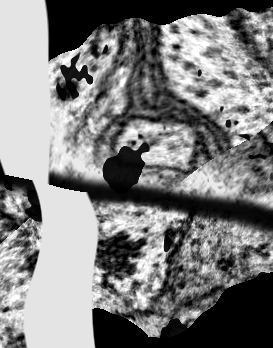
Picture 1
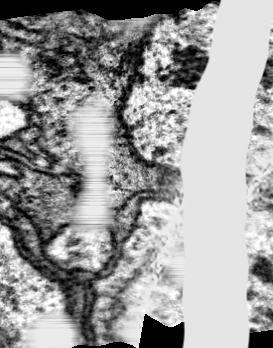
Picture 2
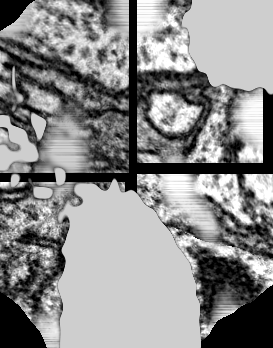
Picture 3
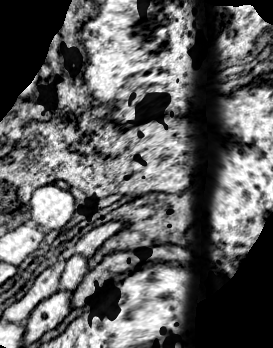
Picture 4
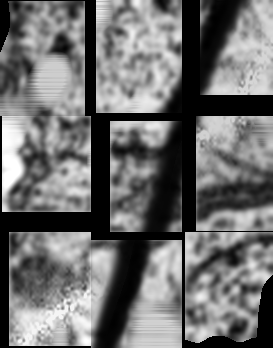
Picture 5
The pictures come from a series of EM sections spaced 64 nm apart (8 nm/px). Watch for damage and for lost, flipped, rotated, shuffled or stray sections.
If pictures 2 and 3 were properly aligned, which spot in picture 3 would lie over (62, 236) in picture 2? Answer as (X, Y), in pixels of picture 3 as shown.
(154, 112)

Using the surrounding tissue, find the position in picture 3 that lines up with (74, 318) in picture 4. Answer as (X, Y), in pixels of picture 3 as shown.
(49, 59)

